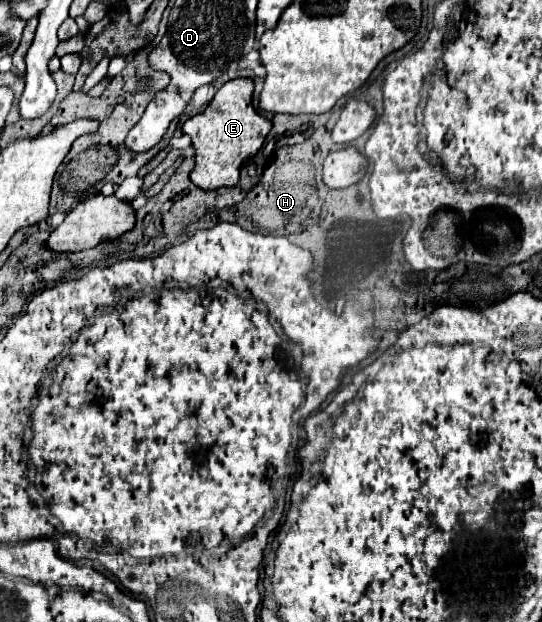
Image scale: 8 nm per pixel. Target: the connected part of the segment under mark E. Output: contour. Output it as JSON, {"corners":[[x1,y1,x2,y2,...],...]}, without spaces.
{"corners":[[251,78,229,80,201,114,189,118,183,124,183,132,191,136,193,148,197,150,191,182,203,190,235,186,239,182,243,162,259,152,269,130,271,122,265,116,257,114,257,110,253,108,253,80]]}

